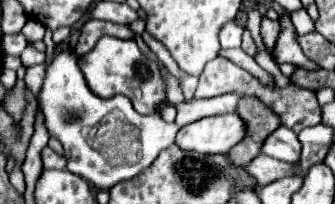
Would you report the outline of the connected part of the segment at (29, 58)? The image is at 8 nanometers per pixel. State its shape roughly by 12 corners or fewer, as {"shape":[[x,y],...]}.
{"shape":[[27,47],[22,52],[22,64],[30,67],[44,64],[46,56],[31,47]]}

